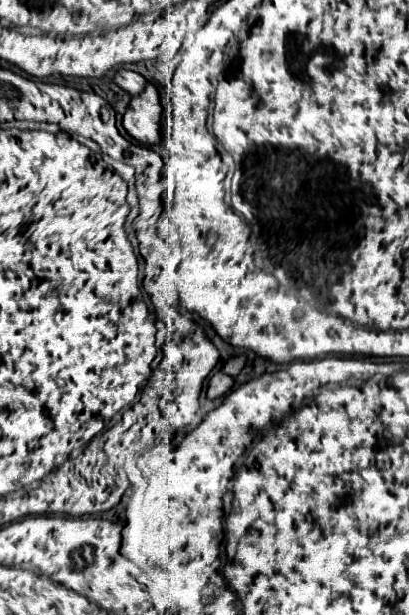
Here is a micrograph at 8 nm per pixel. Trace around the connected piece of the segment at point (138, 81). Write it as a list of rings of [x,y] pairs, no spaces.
[[[119,69],[115,75],[115,83],[131,95],[139,95],[143,91],[143,87],[147,85],[147,79],[131,69]]]

